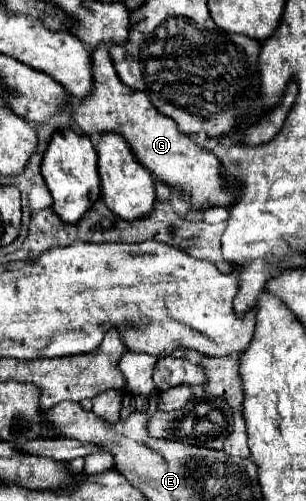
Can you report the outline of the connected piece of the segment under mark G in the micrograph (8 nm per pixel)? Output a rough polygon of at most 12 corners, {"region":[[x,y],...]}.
{"region":[[107,47],[71,111],[85,135],[123,135],[139,163],[195,209],[227,207],[221,163],[125,87]]}

